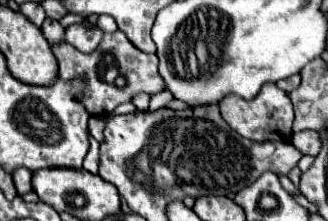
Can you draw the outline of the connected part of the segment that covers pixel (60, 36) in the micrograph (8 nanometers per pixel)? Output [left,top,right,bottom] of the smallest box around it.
[41,18,65,44]

